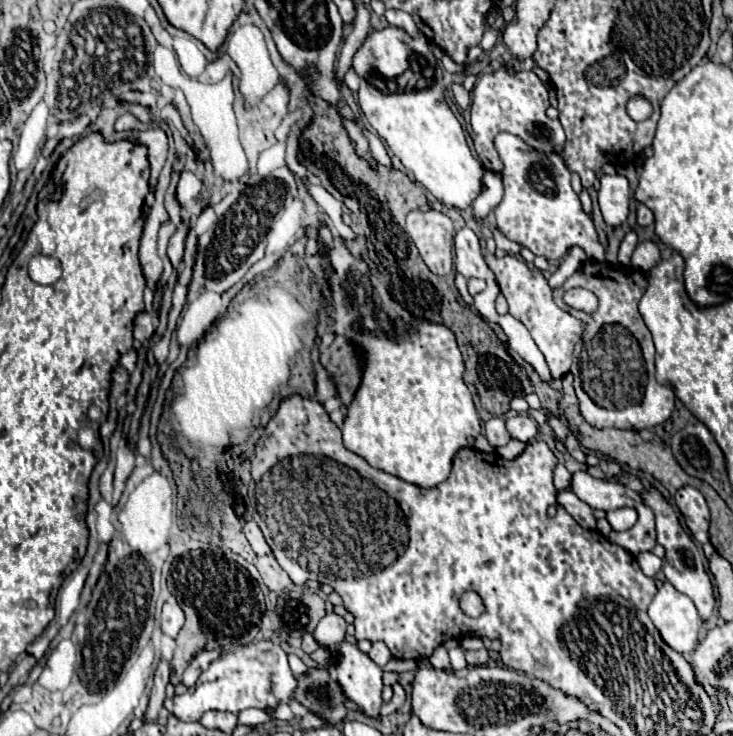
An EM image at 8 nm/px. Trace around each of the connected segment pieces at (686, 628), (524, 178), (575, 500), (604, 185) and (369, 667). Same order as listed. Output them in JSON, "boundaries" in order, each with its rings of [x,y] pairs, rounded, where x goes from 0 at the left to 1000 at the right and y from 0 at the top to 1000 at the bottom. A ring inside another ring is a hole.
{"boundaries":[[[[906,791],[892,810],[884,837],[917,883],[941,889],[950,880],[958,848],[955,834],[944,815],[925,804],[914,791]]],[[[682,179],[674,188],[674,198],[688,223],[688,228],[682,234],[685,245],[688,245],[688,269],[674,285],[679,313],[698,329],[720,337],[731,348],[742,348],[745,353],[764,353],[767,348],[772,348],[772,340],[778,340],[780,334],[791,334],[802,345],[805,353],[824,356],[824,337],[816,329],[816,318],[810,313],[808,293],[794,285],[791,269],[778,253],[778,231],[772,228],[769,217],[764,212],[759,212],[759,207],[750,207],[750,212],[748,212],[742,207],[729,204],[726,198],[720,198],[715,190],[709,190],[707,185],[701,185],[696,179]]],[[[761,666],[759,679],[761,679],[761,688],[767,688],[794,717],[802,717],[802,720],[813,717],[813,704],[808,701],[808,690],[802,690],[802,685],[797,685],[783,668]]],[[[824,236],[819,242],[816,274],[819,274],[819,285],[821,285],[827,304],[846,307],[849,302],[854,302],[854,296],[857,296],[857,269],[859,269],[859,255],[857,255],[854,239]]],[[[467,872],[464,897],[458,899],[461,929],[469,946],[502,976],[516,978],[521,962],[521,908],[502,897],[483,875]]]]}

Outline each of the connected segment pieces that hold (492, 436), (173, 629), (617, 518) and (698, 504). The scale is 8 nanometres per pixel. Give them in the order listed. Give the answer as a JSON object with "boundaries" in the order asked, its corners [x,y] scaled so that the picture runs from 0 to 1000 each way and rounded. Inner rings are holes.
{"boundaries":[[[[668,568],[663,573],[663,595],[666,595],[671,609],[682,609],[682,606],[690,606],[696,601],[696,592],[693,592],[693,584],[688,582],[685,568]]],[[[237,813],[226,815],[224,823],[221,823],[221,840],[218,840],[218,851],[221,851],[221,859],[229,861],[232,867],[240,867],[246,853],[251,848],[251,832],[248,826],[243,823],[243,818]]],[[[854,688],[854,690],[843,690],[843,693],[832,693],[827,698],[827,707],[832,709],[832,715],[838,720],[859,720],[870,707],[870,696],[868,696],[868,690]]],[[[930,660],[930,666],[922,668],[922,685],[925,685],[925,690],[936,707],[936,715],[947,726],[947,731],[955,739],[966,736],[969,696],[966,696],[960,674],[944,660]]]]}

